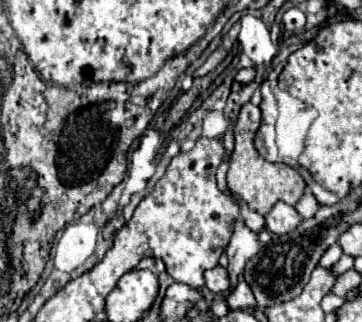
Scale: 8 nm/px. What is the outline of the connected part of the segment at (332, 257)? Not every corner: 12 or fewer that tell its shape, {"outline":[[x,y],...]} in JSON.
{"outline":[[338,244],[322,254],[318,266],[332,268],[342,256]]}

